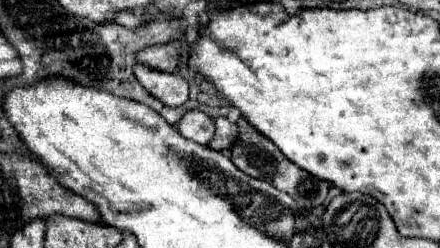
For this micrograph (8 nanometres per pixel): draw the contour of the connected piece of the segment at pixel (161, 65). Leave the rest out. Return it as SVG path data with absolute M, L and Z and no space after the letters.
M173 44L147 46L137 56L139 56L137 62L141 62L141 64L145 62L147 66L153 66L155 70L163 70L163 72L173 72L179 62L179 52Z

